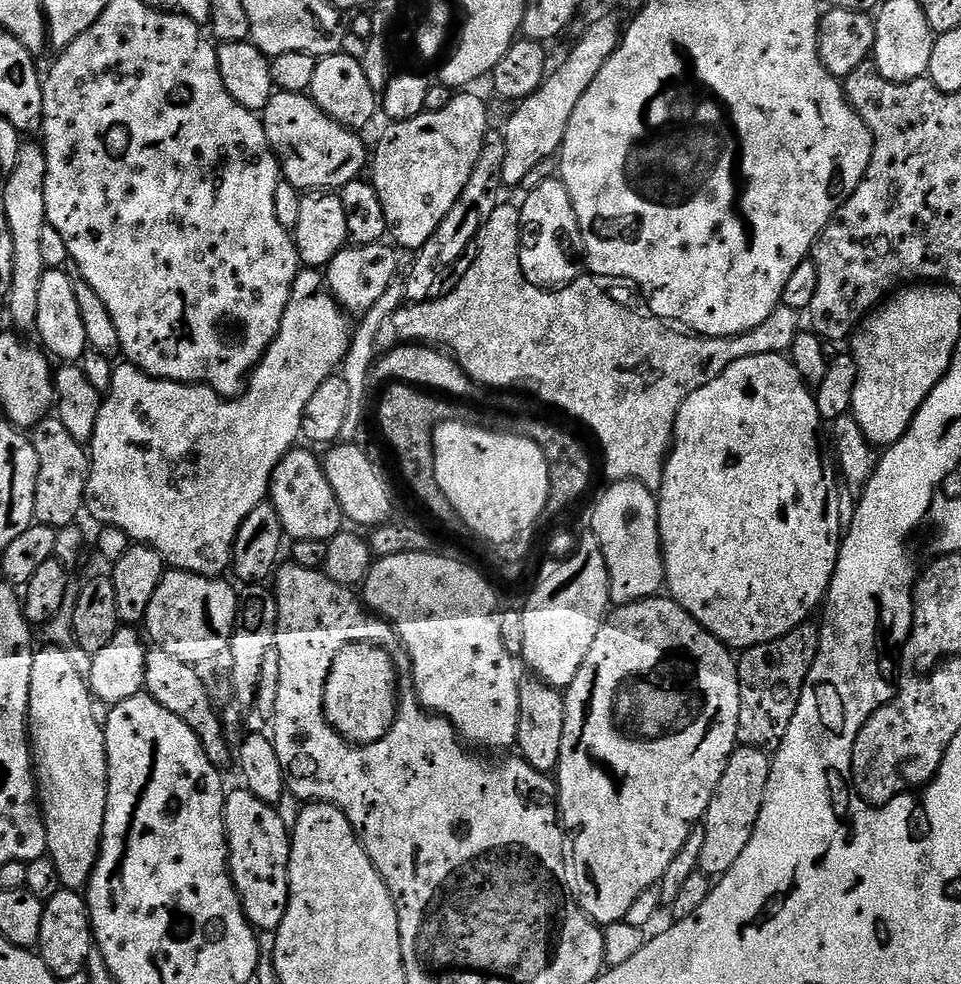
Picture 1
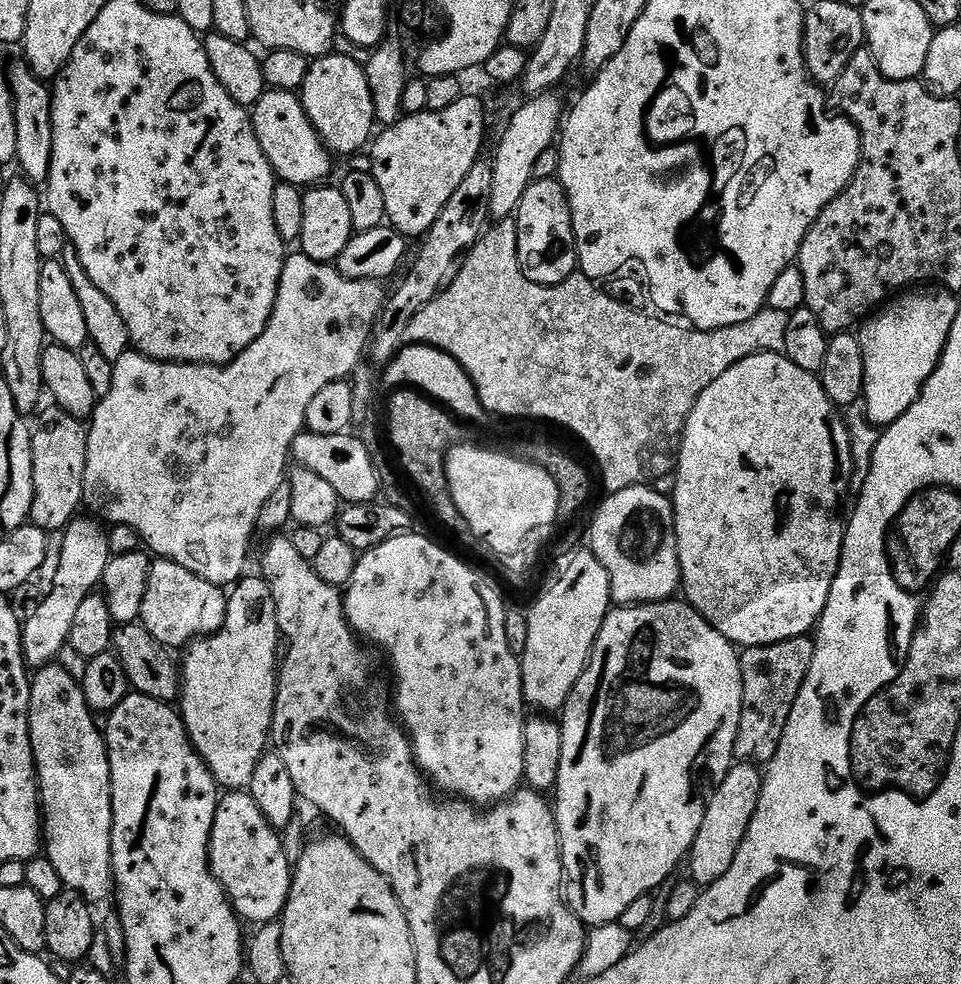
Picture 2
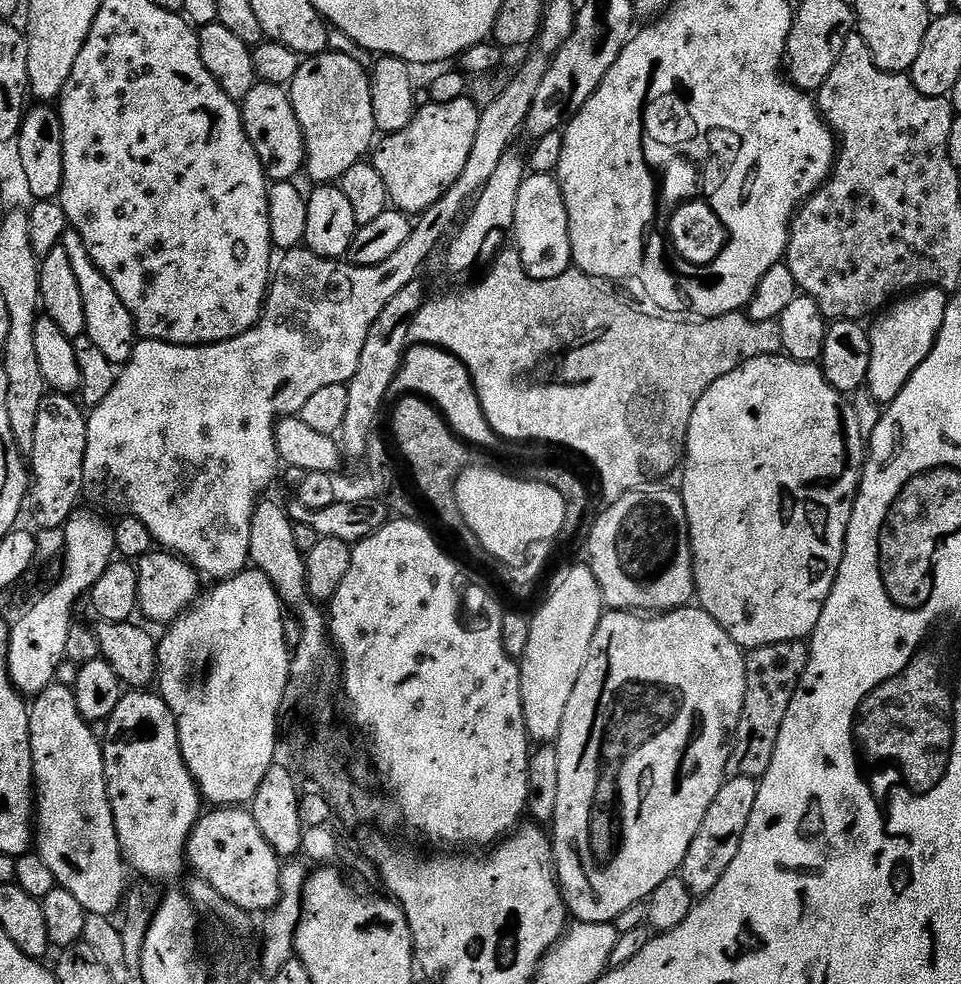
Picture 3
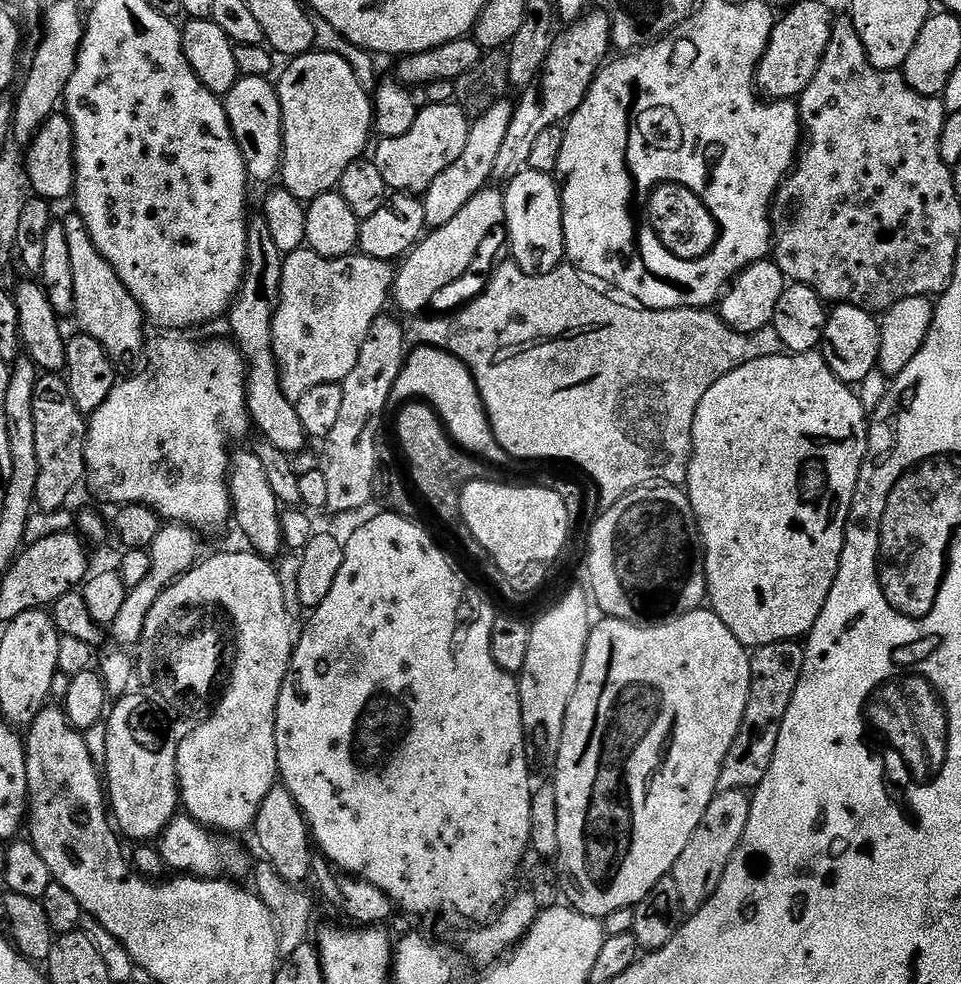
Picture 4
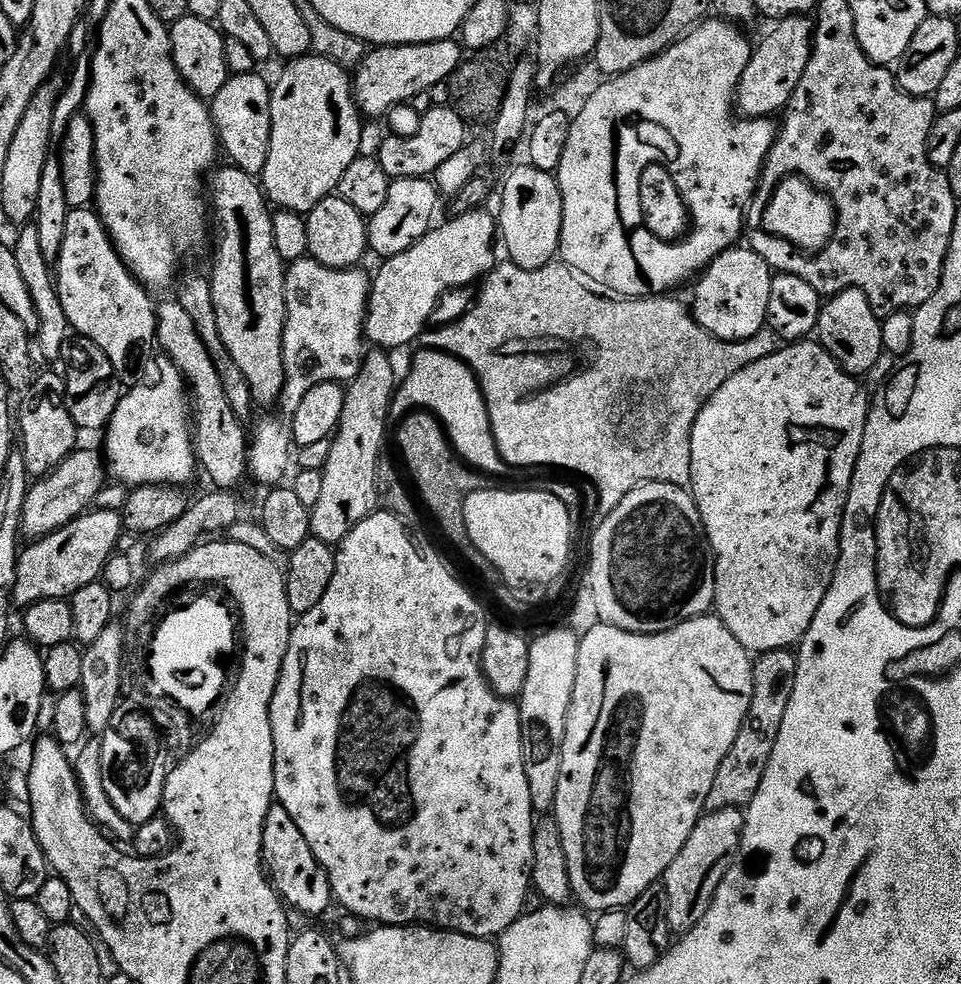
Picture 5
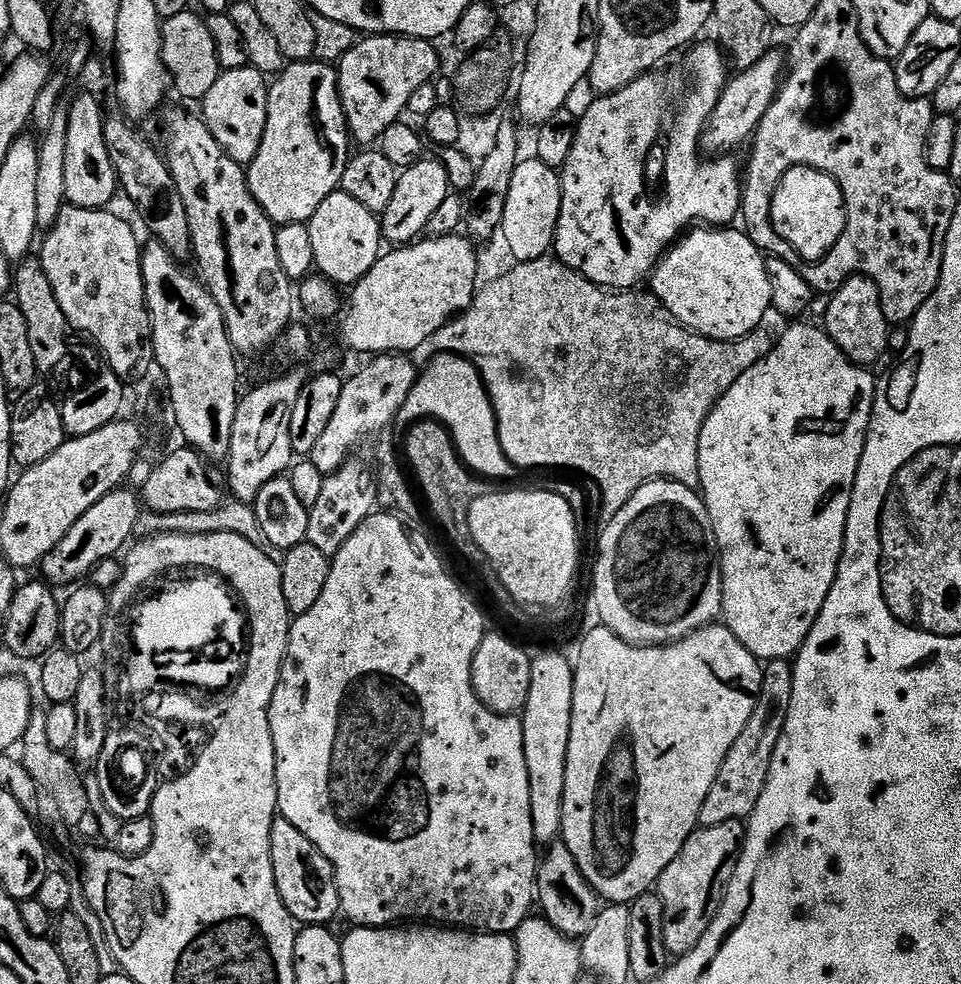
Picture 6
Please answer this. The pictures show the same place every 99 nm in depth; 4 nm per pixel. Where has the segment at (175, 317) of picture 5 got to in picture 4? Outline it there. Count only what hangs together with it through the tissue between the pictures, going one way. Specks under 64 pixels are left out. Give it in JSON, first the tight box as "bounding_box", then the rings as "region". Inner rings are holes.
{"bounding_box":[228,451,284,558],"region":[[[255,451],[231,453],[231,471],[228,474],[228,488],[231,492],[234,524],[240,527],[242,535],[248,539],[247,547],[257,556],[273,558],[284,548],[282,538],[282,522],[280,499],[270,490],[270,482],[266,482],[266,470],[262,470],[262,462],[258,462]]]}

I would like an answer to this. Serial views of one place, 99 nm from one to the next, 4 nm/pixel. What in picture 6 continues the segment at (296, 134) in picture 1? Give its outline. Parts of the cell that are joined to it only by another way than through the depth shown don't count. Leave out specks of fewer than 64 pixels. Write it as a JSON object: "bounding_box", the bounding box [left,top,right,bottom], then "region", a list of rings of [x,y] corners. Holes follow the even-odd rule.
{"bounding_box":[203,66,269,166],"region":[[[245,66],[238,70],[221,71],[218,82],[210,86],[210,94],[206,94],[203,98],[204,125],[230,154],[230,158],[234,158],[234,162],[247,166],[256,156],[266,126],[269,87],[269,81],[257,68]]]}

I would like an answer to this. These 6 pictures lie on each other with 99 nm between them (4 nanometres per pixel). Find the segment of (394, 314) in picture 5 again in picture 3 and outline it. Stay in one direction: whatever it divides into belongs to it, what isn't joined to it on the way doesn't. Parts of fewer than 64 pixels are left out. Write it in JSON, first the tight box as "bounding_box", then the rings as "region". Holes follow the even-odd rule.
{"bounding_box":[444,150,526,271],"region":[[[510,150],[506,154],[502,154],[502,162],[498,162],[490,182],[486,182],[486,186],[481,190],[478,199],[471,205],[470,211],[463,221],[463,224],[465,223],[464,229],[460,233],[457,231],[447,241],[447,244],[449,243],[448,253],[444,256],[444,264],[450,271],[470,271],[479,262],[480,255],[484,252],[484,243],[487,242],[488,235],[491,232],[500,232],[503,228],[505,230],[511,229],[514,222],[514,210],[518,206],[518,190],[522,186],[525,175],[526,160],[523,155],[519,156],[516,150]]]}

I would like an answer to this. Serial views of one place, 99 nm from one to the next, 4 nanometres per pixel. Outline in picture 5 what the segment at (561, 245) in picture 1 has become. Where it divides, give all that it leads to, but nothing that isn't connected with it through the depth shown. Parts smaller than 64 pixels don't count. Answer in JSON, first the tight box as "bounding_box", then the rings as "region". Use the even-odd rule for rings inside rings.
{"bounding_box":[498,166,562,270],"region":[[[531,166],[516,168],[504,184],[498,211],[498,232],[508,247],[507,259],[522,270],[538,270],[553,263],[560,250],[562,194],[555,175]]]}

